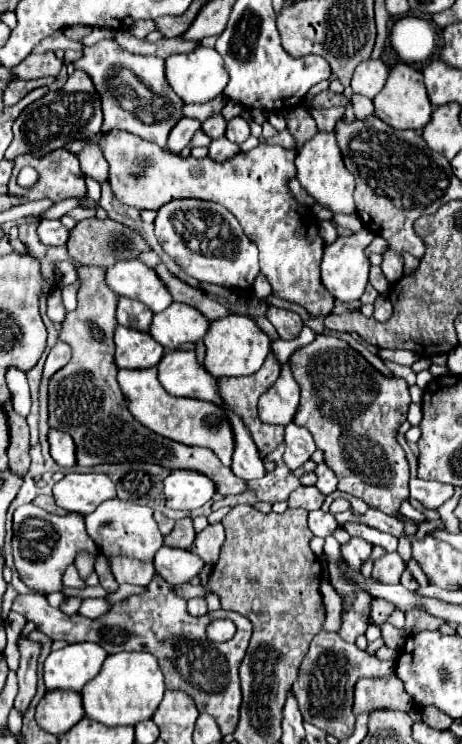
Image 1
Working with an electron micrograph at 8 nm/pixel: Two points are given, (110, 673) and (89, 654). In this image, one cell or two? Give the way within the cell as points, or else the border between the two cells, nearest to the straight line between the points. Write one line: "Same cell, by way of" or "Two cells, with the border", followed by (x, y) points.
Two cells, with the border (81, 693), (85, 684), (89, 680), (95, 679), (95, 676), (98, 676), (99, 670), (101, 670), (103, 662), (108, 655)

